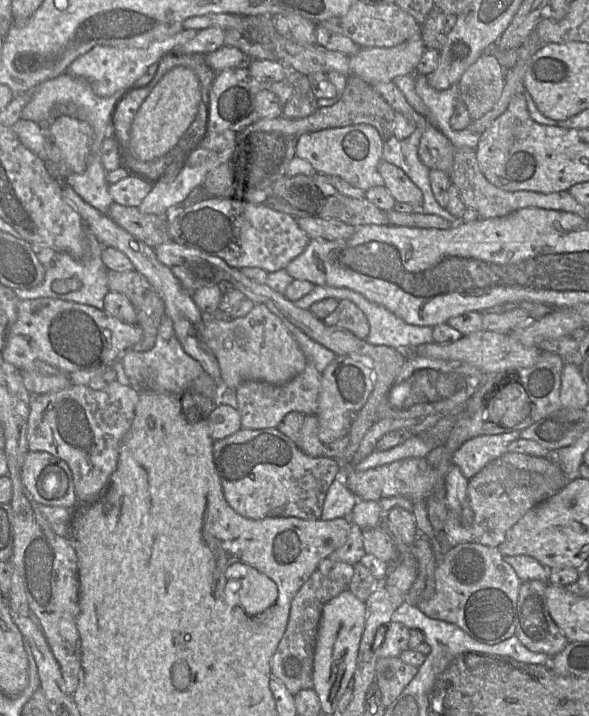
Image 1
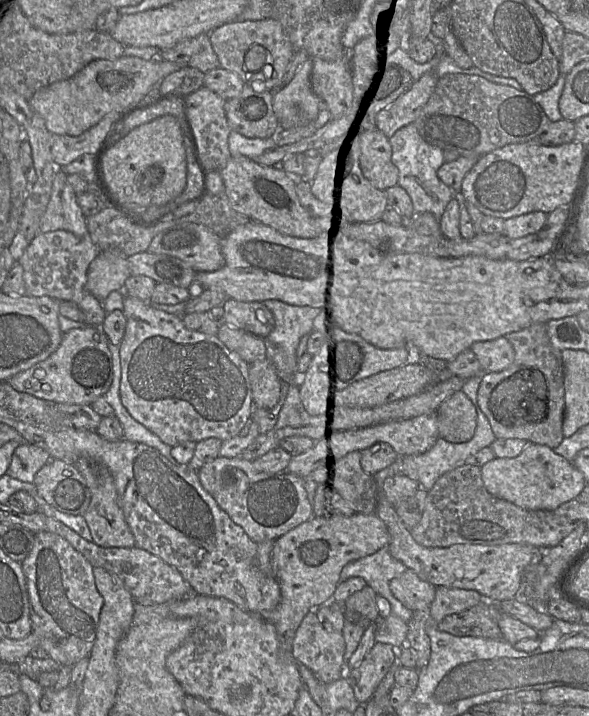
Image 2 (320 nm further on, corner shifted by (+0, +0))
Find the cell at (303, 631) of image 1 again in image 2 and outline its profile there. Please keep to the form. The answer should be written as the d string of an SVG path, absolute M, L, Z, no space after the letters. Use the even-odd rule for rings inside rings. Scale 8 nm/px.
M315 610L309 611L302 619L292 639L291 647L298 665L307 667L324 683L334 682L346 674L344 636L342 632L326 630L320 623Z

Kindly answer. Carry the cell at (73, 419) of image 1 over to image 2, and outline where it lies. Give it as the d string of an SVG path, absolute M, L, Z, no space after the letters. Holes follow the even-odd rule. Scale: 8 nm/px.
M87 457L79 458L74 466L83 475L91 491L91 502L84 514L86 523L92 535L92 541L102 547L123 547L135 546L134 536L125 520L124 514L118 504L118 494L108 468Z

